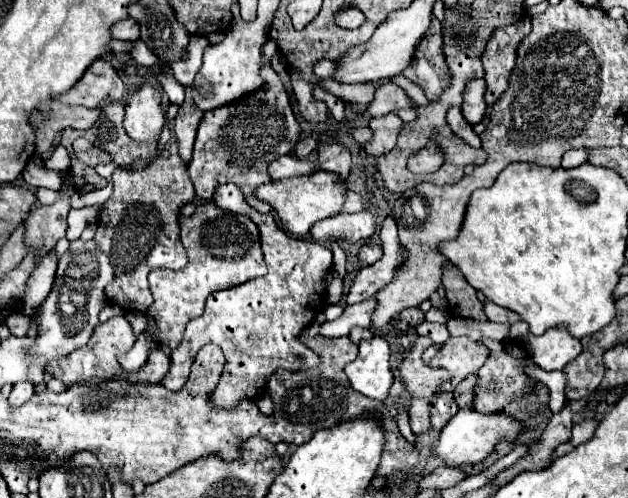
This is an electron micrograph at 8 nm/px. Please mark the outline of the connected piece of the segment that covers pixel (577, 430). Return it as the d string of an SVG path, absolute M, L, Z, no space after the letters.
M584 419L579 423L573 424L570 443L576 447L576 445L580 445L582 441L590 439L590 433L594 433L596 425L598 425L598 423L596 423L595 419Z

